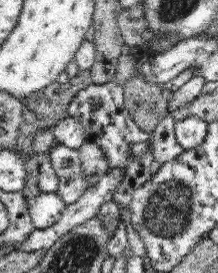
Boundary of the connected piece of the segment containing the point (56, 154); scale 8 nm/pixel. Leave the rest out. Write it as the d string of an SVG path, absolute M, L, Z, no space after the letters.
M56 145L46 156L59 178L58 196L66 205L74 204L91 188L83 171L78 150Z

